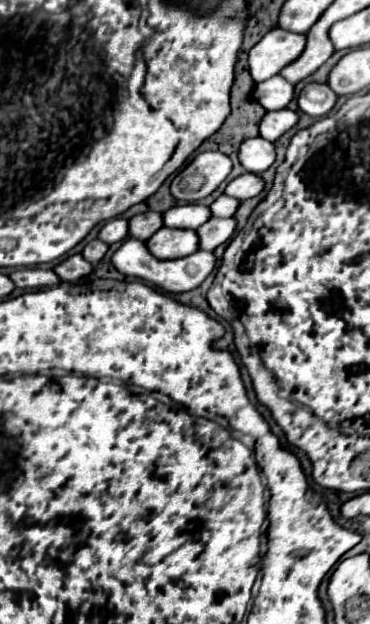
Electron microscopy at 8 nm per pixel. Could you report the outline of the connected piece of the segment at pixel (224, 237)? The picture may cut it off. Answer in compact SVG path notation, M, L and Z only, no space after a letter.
M211 218L211 220L207 220L201 228L197 228L199 250L213 252L219 244L227 242L233 232L235 232L235 220L233 218L229 218L229 220Z

